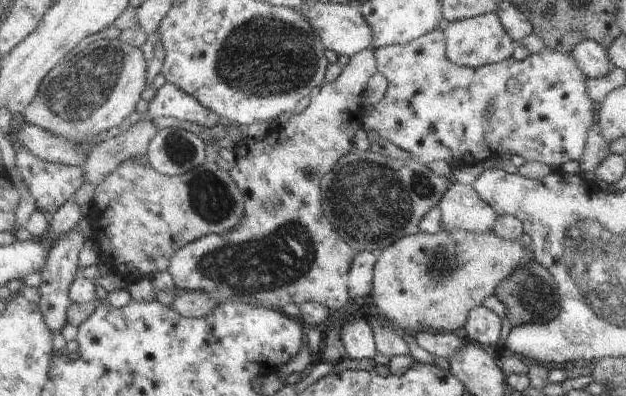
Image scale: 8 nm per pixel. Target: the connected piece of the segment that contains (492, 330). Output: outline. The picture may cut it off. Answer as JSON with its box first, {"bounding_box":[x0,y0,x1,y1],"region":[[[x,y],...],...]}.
{"bounding_box":[463,306,500,351],"region":[[[485,306],[473,307],[466,317],[463,325],[465,340],[491,351],[499,339],[500,317]]]}

